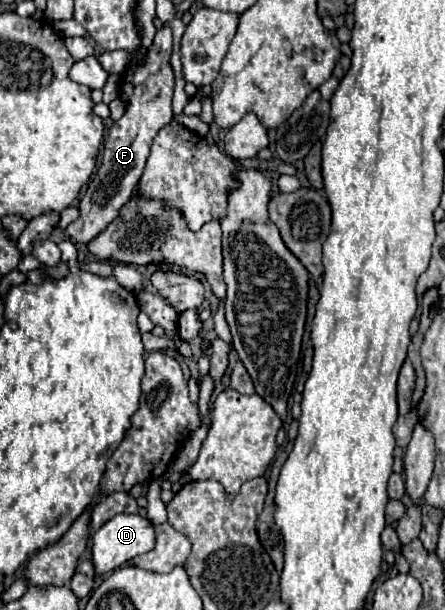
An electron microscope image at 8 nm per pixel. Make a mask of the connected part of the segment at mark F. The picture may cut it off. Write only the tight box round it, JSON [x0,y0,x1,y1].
[64,24,174,244]

